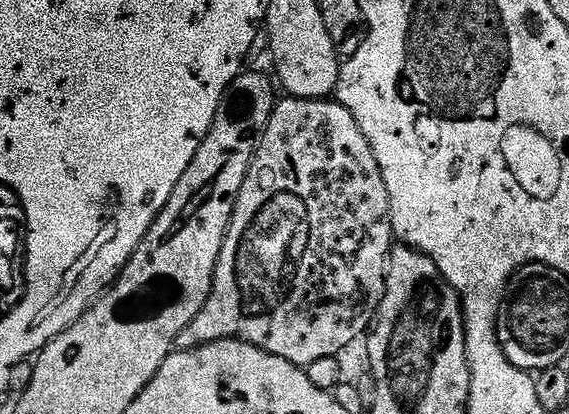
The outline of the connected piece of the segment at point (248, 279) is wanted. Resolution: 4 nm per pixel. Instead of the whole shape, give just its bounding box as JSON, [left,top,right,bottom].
[175,98,393,366]

